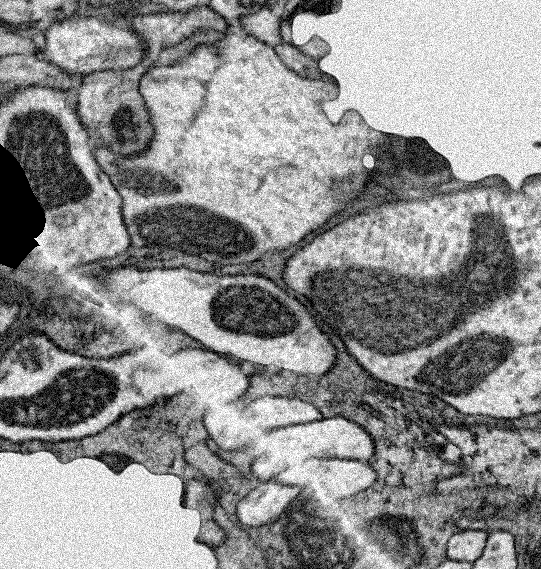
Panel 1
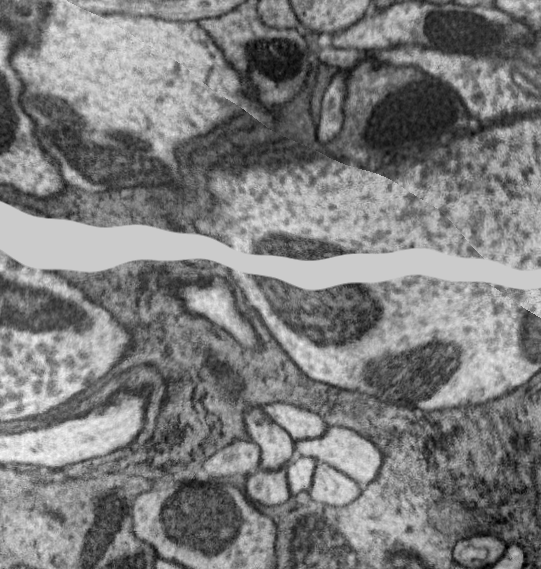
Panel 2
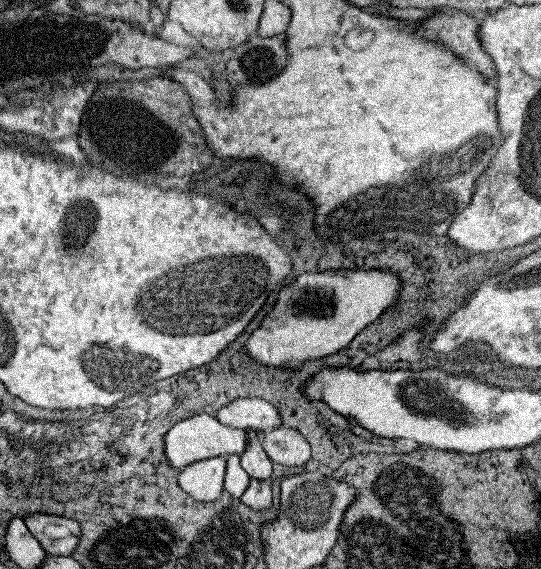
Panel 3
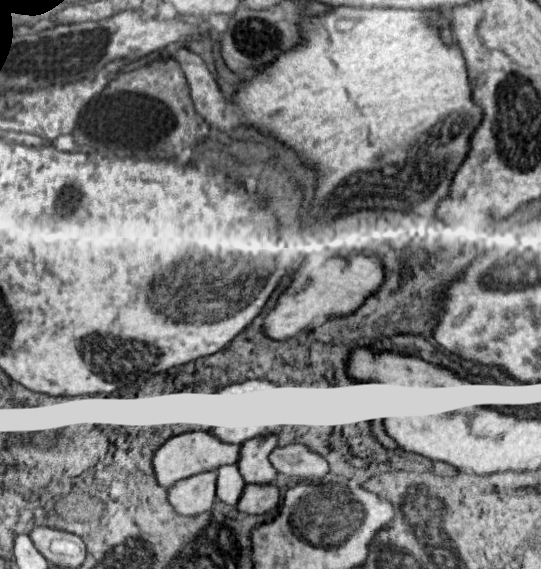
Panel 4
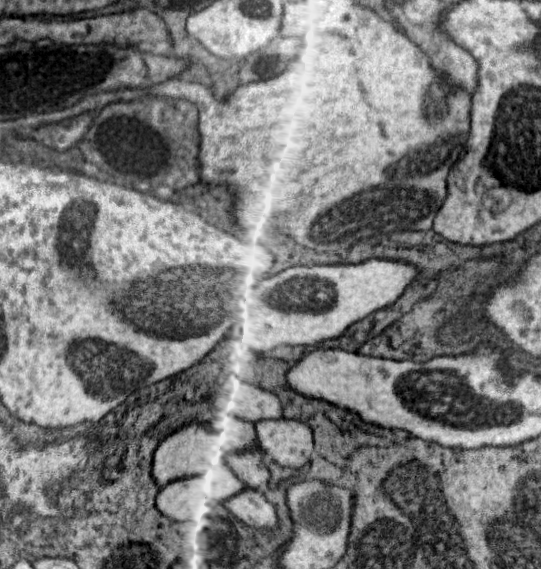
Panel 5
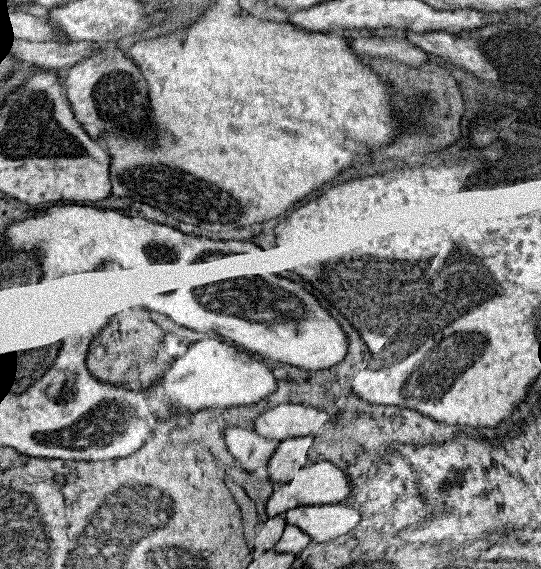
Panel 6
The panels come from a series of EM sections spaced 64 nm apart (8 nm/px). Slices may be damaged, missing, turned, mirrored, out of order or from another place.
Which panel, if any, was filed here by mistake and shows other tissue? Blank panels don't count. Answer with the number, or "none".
none

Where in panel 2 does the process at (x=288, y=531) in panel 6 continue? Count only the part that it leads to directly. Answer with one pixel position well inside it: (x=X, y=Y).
(x=300, y=471)

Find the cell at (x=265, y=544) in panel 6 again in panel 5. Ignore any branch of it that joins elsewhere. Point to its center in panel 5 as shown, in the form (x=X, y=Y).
(x=250, y=468)

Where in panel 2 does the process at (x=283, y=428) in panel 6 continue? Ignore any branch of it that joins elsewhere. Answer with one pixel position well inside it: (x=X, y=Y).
(x=301, y=425)

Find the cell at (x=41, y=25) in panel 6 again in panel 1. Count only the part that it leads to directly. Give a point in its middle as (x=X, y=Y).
(x=2, y=43)

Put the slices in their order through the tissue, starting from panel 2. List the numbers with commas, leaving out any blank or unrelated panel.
2, 4, 3, 5, 1, 6

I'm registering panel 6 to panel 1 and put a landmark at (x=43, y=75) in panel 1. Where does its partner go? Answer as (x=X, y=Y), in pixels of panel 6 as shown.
(x=37, y=52)

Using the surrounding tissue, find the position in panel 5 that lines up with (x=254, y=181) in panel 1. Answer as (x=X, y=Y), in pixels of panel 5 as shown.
(x=307, y=170)

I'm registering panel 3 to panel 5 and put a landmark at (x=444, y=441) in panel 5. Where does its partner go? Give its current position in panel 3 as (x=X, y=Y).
(x=441, y=444)

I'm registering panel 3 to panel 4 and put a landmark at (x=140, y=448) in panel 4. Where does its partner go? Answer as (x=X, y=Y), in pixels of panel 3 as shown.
(x=145, y=433)

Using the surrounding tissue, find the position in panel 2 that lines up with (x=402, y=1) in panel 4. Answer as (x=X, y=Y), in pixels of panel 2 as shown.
(x=140, y=10)

